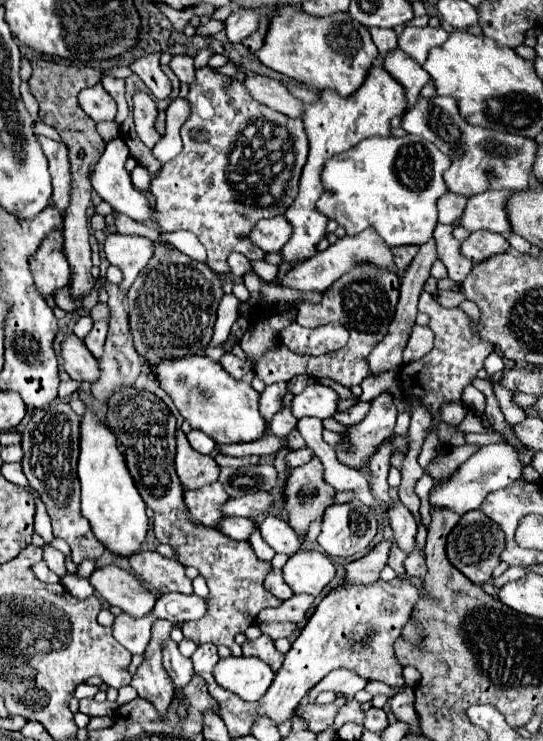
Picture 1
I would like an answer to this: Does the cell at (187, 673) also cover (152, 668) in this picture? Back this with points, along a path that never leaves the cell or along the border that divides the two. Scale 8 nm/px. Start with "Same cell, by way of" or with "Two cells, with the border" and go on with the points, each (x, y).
Two cells, with the border (169, 637), (162, 643), (162, 663), (167, 674), (170, 676), (170, 681), (173, 683), (175, 700)

